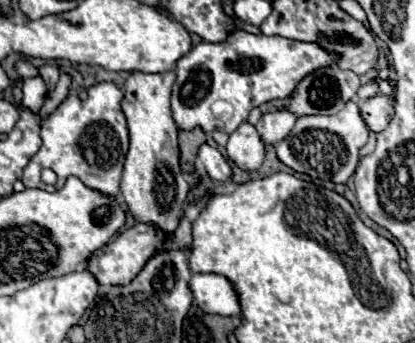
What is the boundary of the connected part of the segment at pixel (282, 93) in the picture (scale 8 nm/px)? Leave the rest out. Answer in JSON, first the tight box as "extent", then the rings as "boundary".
{"extent":[171,28,337,134],"boundary":[[[233,28],[229,40],[223,40],[221,44],[201,40],[177,60],[177,80],[171,94],[173,120],[183,130],[191,130],[199,124],[205,132],[225,130],[231,134],[247,120],[253,108],[275,98],[291,96],[293,88],[297,88],[309,72],[333,66],[335,62],[337,54],[319,44],[289,40],[283,36],[249,34],[241,28]]]}

